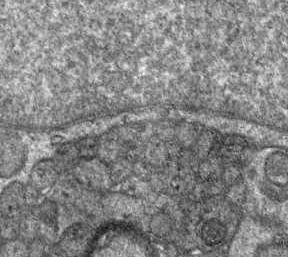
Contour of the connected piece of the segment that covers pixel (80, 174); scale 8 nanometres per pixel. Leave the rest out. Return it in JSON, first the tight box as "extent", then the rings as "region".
{"extent":[71,157,114,193],"region":[[[97,157],[80,158],[71,168],[74,177],[89,189],[105,193],[114,187],[110,167]]]}

